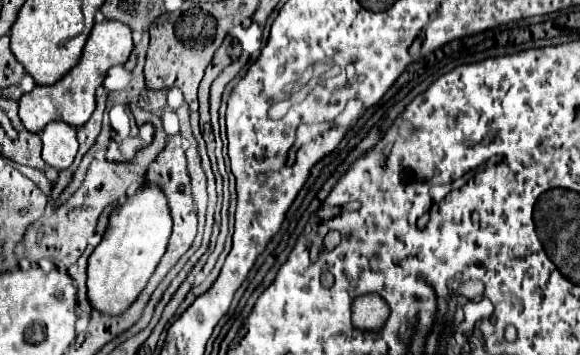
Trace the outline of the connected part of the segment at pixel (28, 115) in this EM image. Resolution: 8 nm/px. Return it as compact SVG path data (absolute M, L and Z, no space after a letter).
M121 21L95 23L95 27L85 43L81 61L55 85L49 85L49 87L37 85L31 93L25 93L19 99L19 117L25 125L25 129L31 133L41 133L49 121L65 121L71 127L85 125L95 109L97 87L103 83L103 79L111 67L123 65L129 59L131 49L133 49L131 29L125 23L121 23Z

